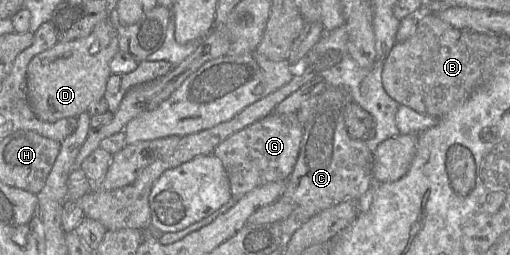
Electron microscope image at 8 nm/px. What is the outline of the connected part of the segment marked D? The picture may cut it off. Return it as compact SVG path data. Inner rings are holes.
M108 19L100 22L87 37L67 42L58 41L50 49L34 56L27 66L26 91L36 117L41 121L53 123L62 118L77 117L87 112L91 104L104 98L107 80L112 74L109 64L118 51L118 32Z

